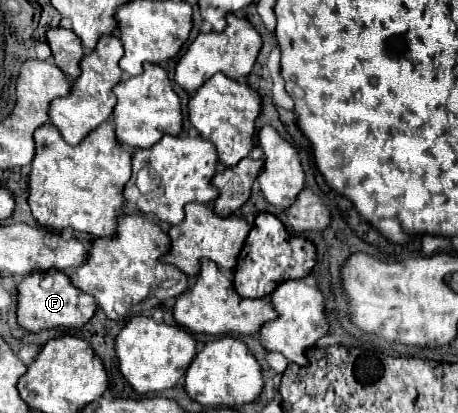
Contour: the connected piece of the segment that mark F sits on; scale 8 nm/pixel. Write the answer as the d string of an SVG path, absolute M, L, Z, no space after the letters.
M60 271L48 273L32 273L24 277L18 285L18 323L28 331L56 329L56 327L82 327L96 313L94 297L82 293L72 285L70 277Z

